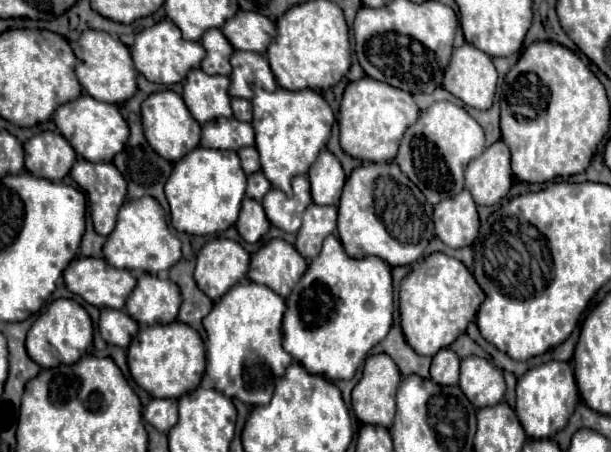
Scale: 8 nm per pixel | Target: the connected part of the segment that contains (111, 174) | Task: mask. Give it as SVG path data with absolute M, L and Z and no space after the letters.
M79 158L73 164L71 178L85 192L95 232L109 236L115 226L117 212L125 200L127 186L121 172L111 162L87 162Z

